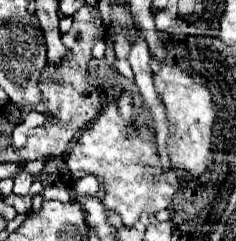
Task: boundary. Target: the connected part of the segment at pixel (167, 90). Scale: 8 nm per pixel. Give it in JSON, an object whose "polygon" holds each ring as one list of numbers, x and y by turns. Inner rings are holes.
{"polygon":[[161,65,157,73,153,73,155,89,159,95,159,101,165,107,167,121,169,121,169,139,167,139,167,153,173,163,173,167,183,169,185,173,193,177,201,177,203,171,209,167,211,159,211,129,215,123,215,105,211,101,209,89,189,77,185,71,173,65]]}

